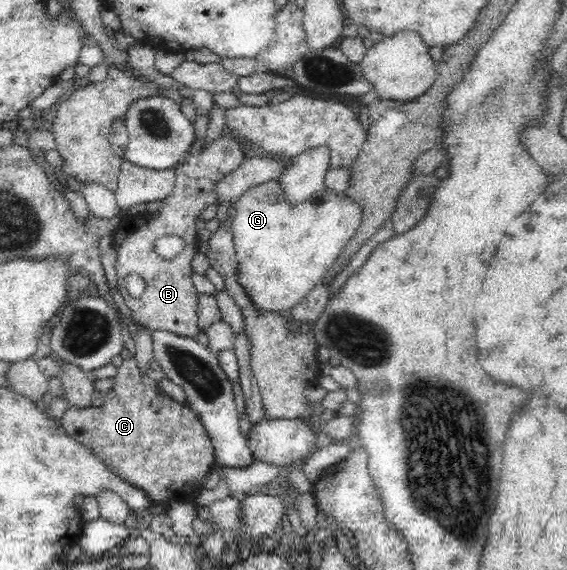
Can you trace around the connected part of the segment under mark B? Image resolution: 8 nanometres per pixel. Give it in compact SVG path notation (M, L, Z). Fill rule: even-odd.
M223 132L218 140L215 140L205 151L197 151L193 156L187 158L187 162L183 162L176 170L175 185L172 188L171 194L162 200L162 205L155 217L148 215L139 215L131 220L123 220L121 226L117 227L115 233L112 234L113 247L116 252L116 275L117 289L123 296L129 310L133 312L133 318L141 327L146 327L151 330L165 330L177 334L179 336L187 336L187 338L195 339L198 334L205 332L199 323L197 323L197 291L193 287L191 275L194 274L191 268L191 261L199 252L197 245L197 234L195 230L195 218L201 215L201 210L215 204L215 193L213 186L222 180L227 174L234 172L246 159L245 152L240 143L227 132ZM166 235L176 235L184 238L185 248L174 259L170 261L163 260L157 256L153 249L153 242L157 238ZM130 274L137 274L143 278L145 287L143 294L138 298L131 297L125 284L125 278Z

